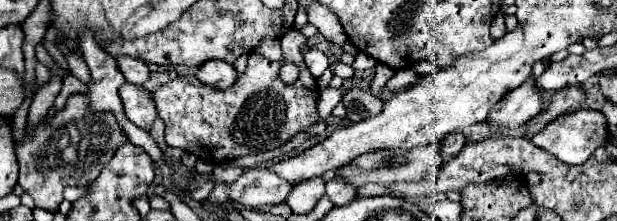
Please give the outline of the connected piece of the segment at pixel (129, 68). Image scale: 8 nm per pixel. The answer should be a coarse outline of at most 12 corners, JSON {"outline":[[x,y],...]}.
{"outline":[[120,55],[118,67],[128,83],[142,85],[150,71],[144,61]]}

